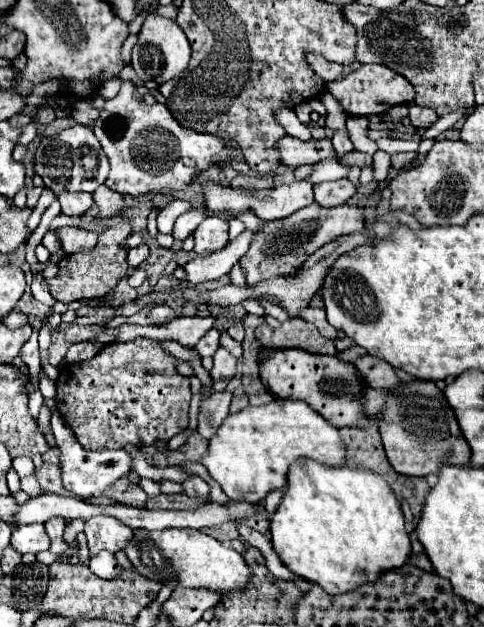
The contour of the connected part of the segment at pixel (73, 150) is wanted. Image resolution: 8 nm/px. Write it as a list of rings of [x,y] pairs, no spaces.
[[[75,125],[57,135],[57,139],[45,139],[35,151],[35,171],[43,179],[45,187],[53,193],[65,191],[87,191],[93,193],[105,183],[109,175],[109,159],[103,153],[97,137],[85,125]]]

